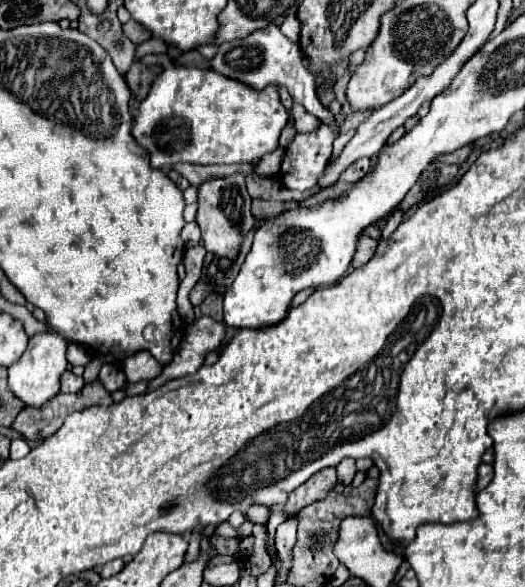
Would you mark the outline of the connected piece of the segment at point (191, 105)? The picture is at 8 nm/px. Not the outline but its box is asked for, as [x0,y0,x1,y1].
[133,63,287,169]

